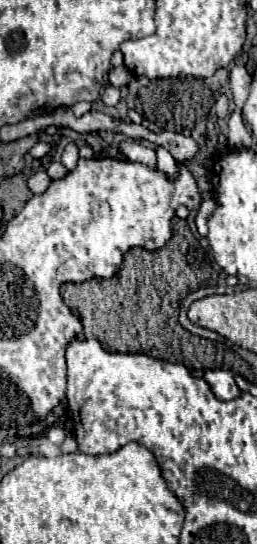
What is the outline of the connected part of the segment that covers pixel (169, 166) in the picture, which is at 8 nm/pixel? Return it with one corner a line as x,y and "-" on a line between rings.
158,146
156,148
156,156
158,156
158,168
162,170
162,172
166,172
170,178
174,178
176,176
176,160
172,158
172,154
164,148
164,146

